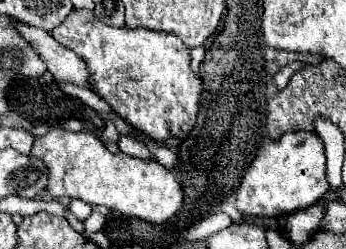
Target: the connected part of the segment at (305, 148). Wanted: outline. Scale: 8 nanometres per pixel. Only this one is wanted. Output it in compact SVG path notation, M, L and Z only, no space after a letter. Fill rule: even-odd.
M293 132L263 144L237 190L237 210L245 216L281 216L315 204L329 192L325 178L325 150L317 134Z

